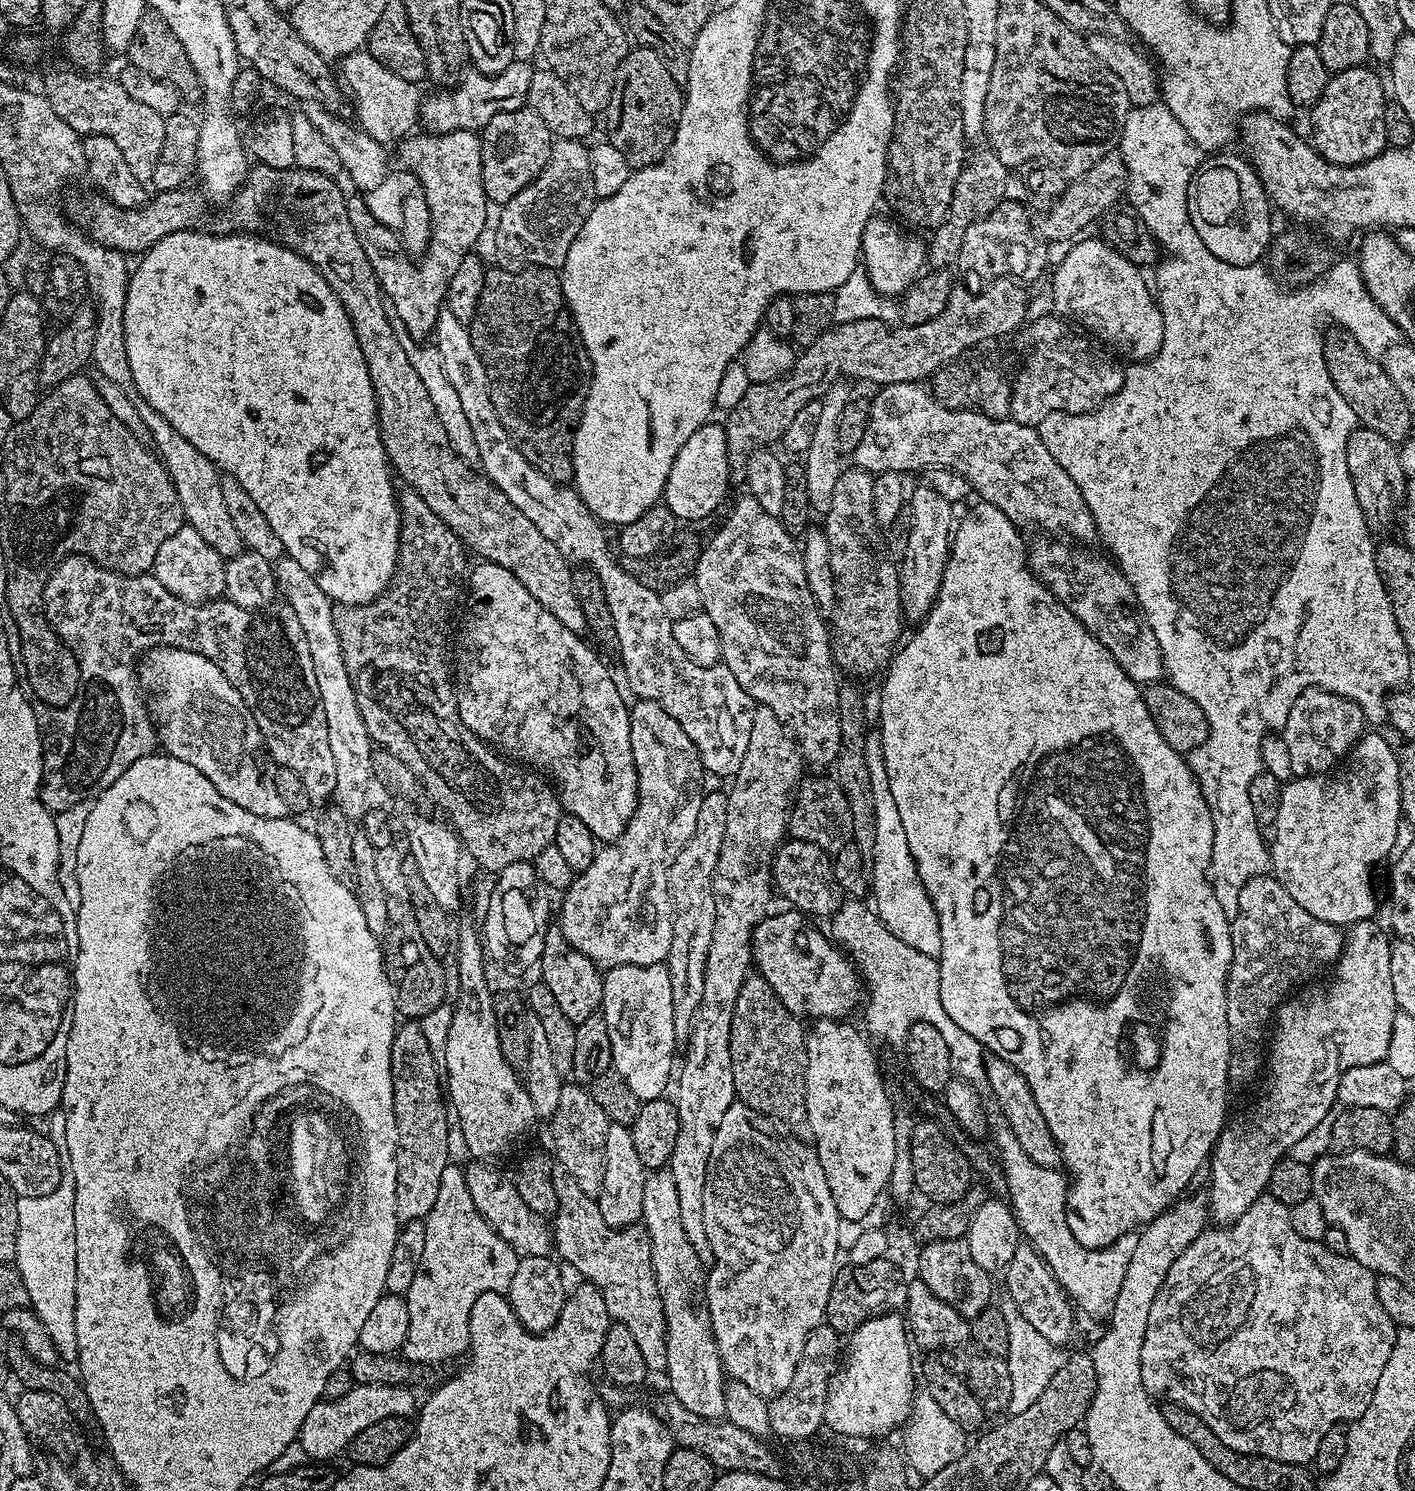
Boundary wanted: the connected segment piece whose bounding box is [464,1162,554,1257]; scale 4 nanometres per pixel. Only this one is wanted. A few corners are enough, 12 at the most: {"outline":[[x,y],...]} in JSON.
{"outline":[[464,1168],[482,1218],[519,1257],[549,1255],[554,1232],[511,1179]]}

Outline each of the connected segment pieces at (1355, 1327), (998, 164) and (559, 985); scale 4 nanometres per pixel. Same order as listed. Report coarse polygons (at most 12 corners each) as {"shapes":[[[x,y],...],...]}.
{"shapes":[[[1265,1194],[1150,1306],[1149,1396],[1308,1466],[1398,1328]],[[991,148],[967,157],[949,212],[926,244],[933,269],[962,250],[1005,199],[1010,170]],[[560,927],[544,933],[539,979],[574,1025],[597,1015],[604,977]]]}

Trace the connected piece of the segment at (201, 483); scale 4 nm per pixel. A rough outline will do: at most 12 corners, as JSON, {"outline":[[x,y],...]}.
{"outline":[[136,400],[187,527],[225,558],[242,551],[216,465]]}

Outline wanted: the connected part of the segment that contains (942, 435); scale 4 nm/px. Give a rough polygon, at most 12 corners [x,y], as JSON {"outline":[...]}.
{"outline":[[927,387],[870,400],[854,464],[948,468],[1021,530],[1080,546],[1096,523],[1033,425]]}

